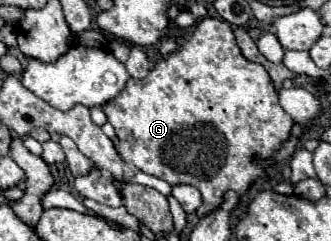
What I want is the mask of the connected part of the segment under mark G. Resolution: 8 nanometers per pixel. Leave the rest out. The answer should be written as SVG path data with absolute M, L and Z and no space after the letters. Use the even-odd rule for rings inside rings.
M203 17L197 25L195 25L195 31L191 35L191 39L177 51L177 53L171 53L163 59L159 59L155 63L155 67L149 71L149 75L145 79L129 79L125 89L115 97L111 99L107 105L103 105L103 111L107 115L107 121L115 127L115 133L117 133L117 139L119 144L117 150L123 160L129 163L133 163L137 169L141 169L143 173L149 173L149 175L155 175L159 179L165 179L169 185L177 185L177 183L189 183L189 185L195 185L199 187L201 195L203 195L203 203L201 207L197 209L197 215L203 217L207 213L211 213L219 203L221 203L221 197L227 189L233 189L237 193L245 193L253 181L257 181L259 177L259 169L261 165L267 165L269 163L269 157L279 149L279 145L289 137L289 129L293 127L293 121L291 117L281 109L279 101L277 101L277 91L273 87L273 81L269 77L269 73L265 71L263 65L259 63L251 63L243 57L241 49L237 47L237 41L235 41L235 35L233 35L233 29L227 21L223 19L215 19L215 17Z

